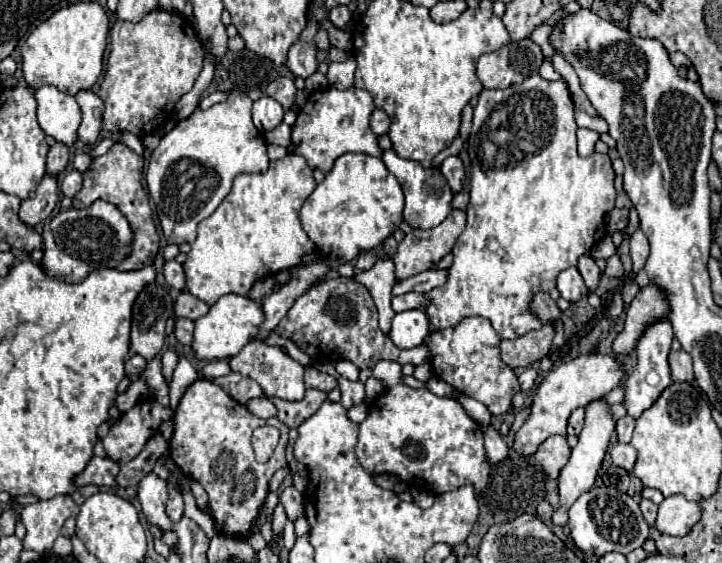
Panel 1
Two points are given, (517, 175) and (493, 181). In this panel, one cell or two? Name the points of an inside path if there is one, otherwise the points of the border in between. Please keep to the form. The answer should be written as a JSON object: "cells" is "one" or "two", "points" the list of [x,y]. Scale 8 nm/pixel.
{"cells":"one","points":[[505,177]]}

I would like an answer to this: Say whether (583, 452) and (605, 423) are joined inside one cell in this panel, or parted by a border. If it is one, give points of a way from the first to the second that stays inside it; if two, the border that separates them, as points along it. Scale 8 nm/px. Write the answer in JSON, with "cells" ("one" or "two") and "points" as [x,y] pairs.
{"cells":"one","points":[[595,436]]}

